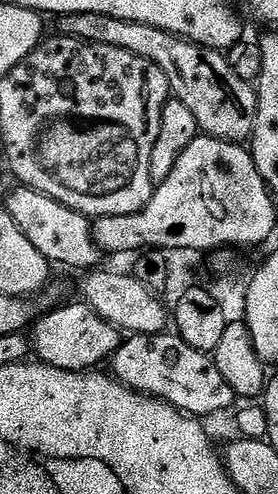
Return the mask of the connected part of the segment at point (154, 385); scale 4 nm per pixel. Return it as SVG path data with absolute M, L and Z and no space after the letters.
M172 331L138 333L121 340L110 358L111 365L111 376L121 381L127 389L157 397L189 417L205 419L211 413L220 413L228 408L231 410L238 401L230 383L222 379L222 371L218 371L215 360L202 351L194 351L190 343Z

